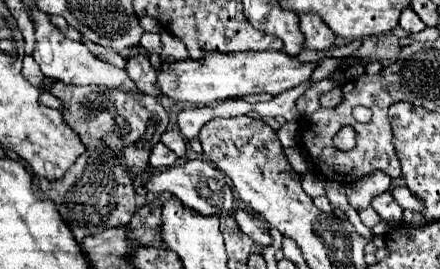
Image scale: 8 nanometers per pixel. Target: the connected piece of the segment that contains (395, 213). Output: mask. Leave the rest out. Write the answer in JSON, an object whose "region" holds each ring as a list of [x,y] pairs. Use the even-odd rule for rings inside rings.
{"region":[[[390,192],[374,196],[370,206],[380,214],[382,220],[386,220],[386,222],[390,222],[390,224],[398,224],[398,222],[402,222],[402,208],[394,202],[394,198],[392,198]]]}

